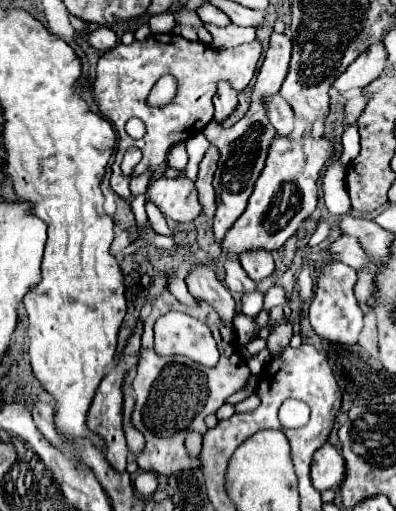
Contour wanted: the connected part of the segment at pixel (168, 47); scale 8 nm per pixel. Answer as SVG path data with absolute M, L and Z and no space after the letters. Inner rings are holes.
M161 33L161 35L151 35L145 41L133 41L131 45L115 45L113 49L105 51L97 63L97 81L95 81L95 95L97 95L97 107L101 109L103 115L109 117L109 121L115 125L115 131L119 135L117 141L117 157L113 163L113 175L111 175L111 189L123 197L129 199L129 179L141 175L147 167L155 167L155 177L159 177L167 163L167 151L181 141L187 141L193 133L203 131L214 117L213 95L217 91L217 83L221 79L229 81L237 91L245 89L255 73L257 61L261 55L261 45L259 41L251 41L233 49L217 51L209 45L203 45L199 41L187 41L181 35L173 33ZM199 57L205 57L205 63L199 69ZM161 75L173 75L179 83L175 99L165 105L165 107L149 107L147 95L151 87L157 83ZM131 117L139 117L145 123L147 135L139 141L131 139L125 133L125 123ZM129 147L137 147L143 153L143 159L135 165L133 173L127 177L123 175L119 167L119 159L123 159L125 151Z

